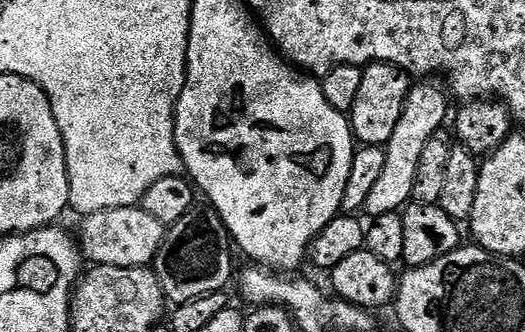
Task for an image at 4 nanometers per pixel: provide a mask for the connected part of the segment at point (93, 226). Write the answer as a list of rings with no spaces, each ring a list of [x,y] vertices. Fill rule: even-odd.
[[[139,206],[113,208],[105,212],[86,215],[82,219],[83,227],[77,233],[77,241],[82,249],[84,259],[95,266],[116,266],[133,268],[150,267],[163,243],[165,228],[149,212]]]

